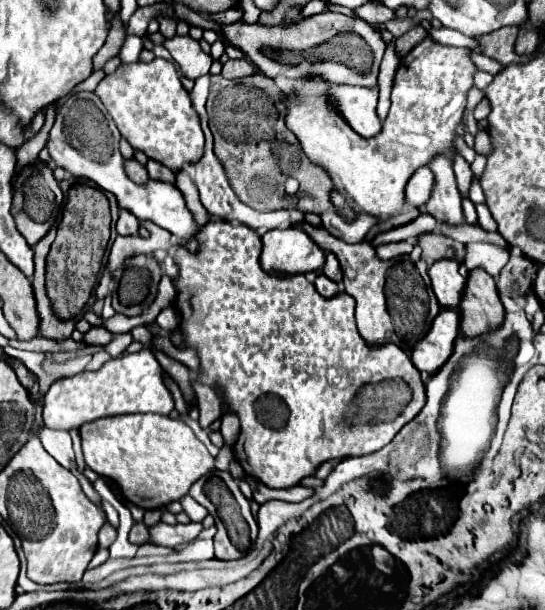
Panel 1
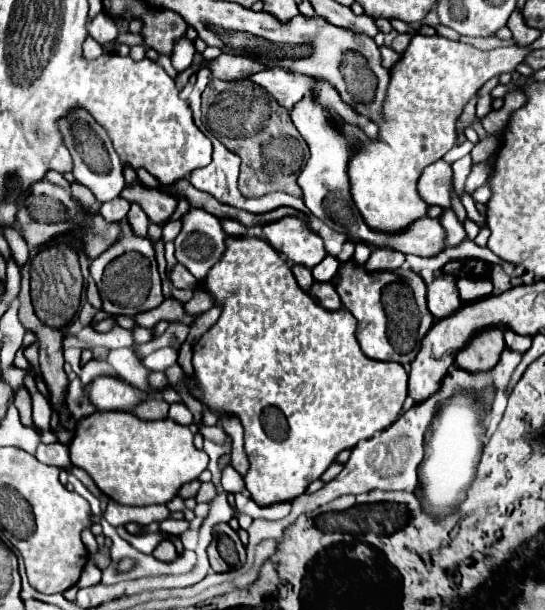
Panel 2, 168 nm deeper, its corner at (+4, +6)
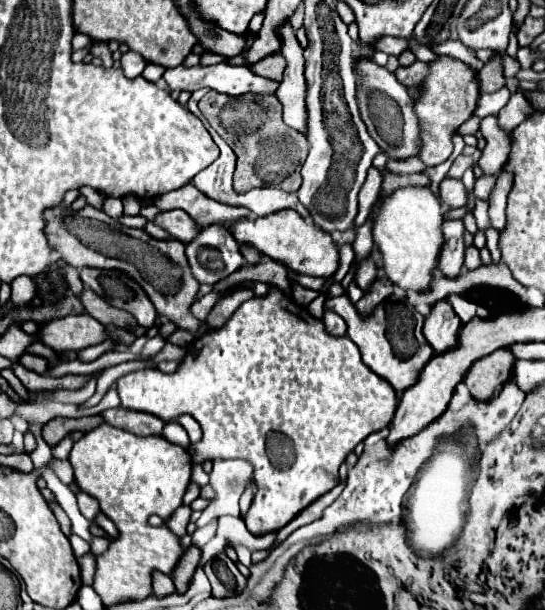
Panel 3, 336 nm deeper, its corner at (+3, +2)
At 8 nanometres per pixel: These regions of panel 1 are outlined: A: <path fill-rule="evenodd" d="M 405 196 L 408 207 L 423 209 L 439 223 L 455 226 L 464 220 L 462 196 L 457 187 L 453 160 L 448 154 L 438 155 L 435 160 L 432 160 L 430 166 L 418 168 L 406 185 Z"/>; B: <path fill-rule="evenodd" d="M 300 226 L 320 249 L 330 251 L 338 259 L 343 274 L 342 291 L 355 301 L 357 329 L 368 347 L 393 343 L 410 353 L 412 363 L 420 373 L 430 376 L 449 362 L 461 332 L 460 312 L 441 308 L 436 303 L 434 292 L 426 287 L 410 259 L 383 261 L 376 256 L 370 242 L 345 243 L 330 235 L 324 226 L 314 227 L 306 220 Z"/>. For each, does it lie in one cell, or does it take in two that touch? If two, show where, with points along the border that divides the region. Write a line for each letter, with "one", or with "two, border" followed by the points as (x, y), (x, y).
A: two, border (429, 166), (434, 177), (434, 184), (423, 209)
B: two, border (441, 308), (431, 322), (430, 328), (410, 349), (410, 352)

